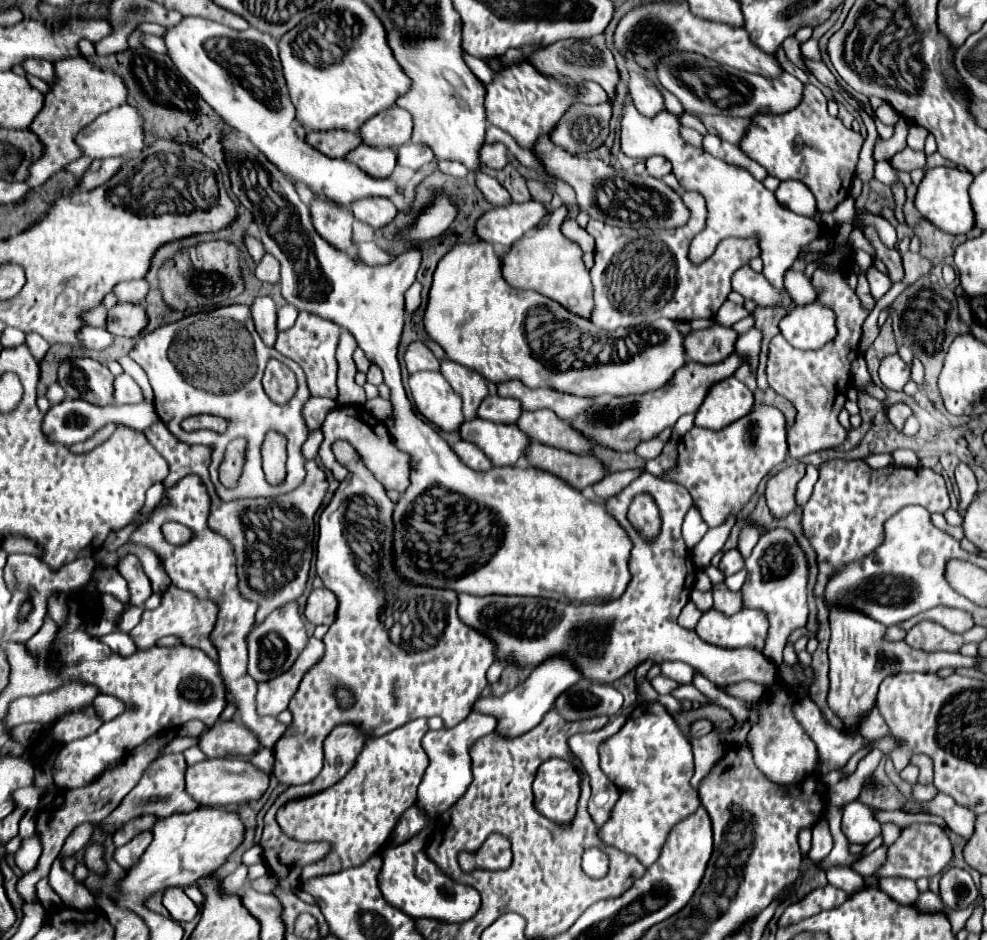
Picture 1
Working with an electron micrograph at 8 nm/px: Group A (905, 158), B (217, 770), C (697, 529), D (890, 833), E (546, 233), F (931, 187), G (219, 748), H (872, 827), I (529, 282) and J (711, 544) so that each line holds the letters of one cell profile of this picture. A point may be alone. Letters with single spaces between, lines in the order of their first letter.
A
B
C
D
E I
F
G
H
J

